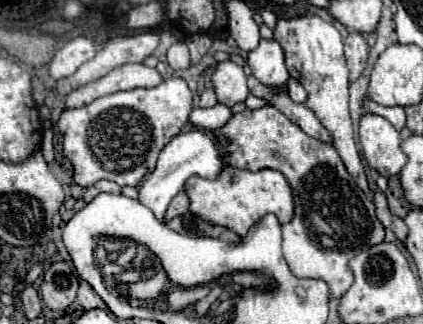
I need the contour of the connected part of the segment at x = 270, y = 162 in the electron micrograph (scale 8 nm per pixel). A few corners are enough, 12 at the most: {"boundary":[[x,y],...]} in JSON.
{"boundary":[[273,106],[217,130],[295,192],[283,256],[341,298],[385,228],[337,150]]}

